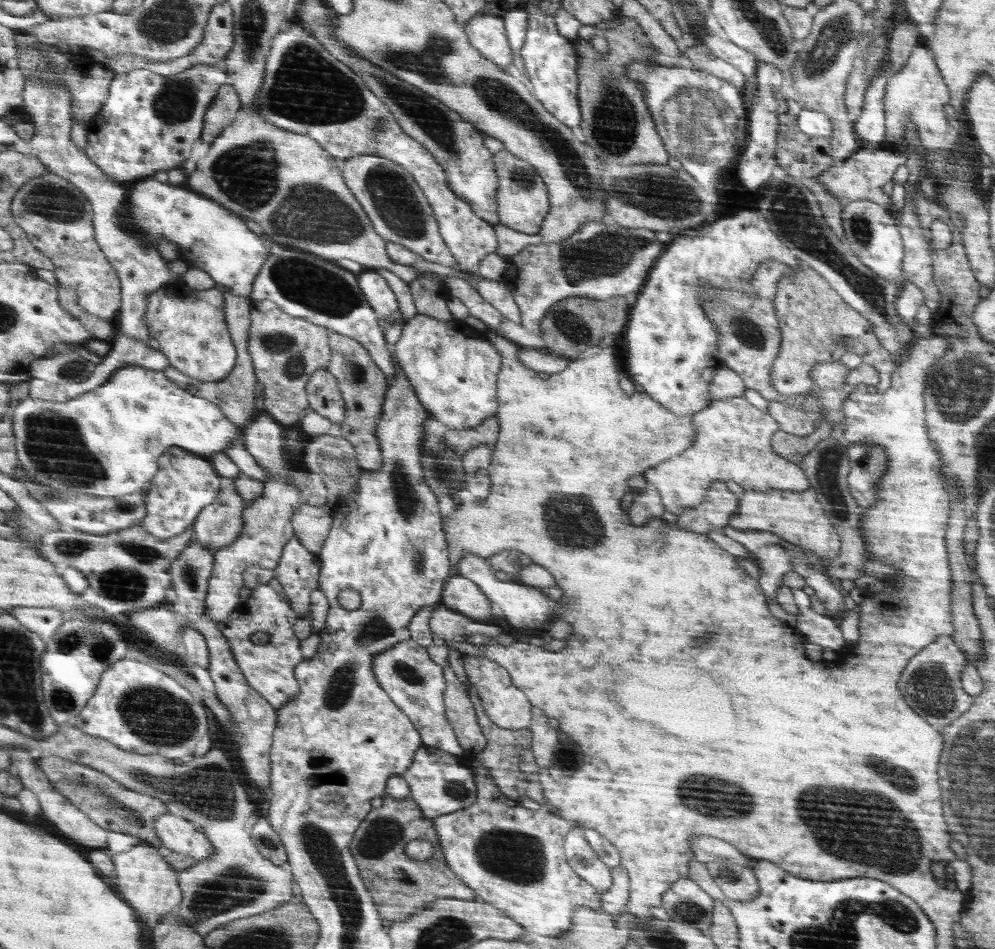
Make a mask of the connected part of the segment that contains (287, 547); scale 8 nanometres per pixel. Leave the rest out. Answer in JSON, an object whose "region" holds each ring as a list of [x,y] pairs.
{"region":[[[295,534],[284,545],[281,559],[276,568],[273,568],[276,580],[290,599],[289,605],[298,616],[303,616],[310,610],[310,593],[318,589],[320,567],[318,555],[313,555]]]}

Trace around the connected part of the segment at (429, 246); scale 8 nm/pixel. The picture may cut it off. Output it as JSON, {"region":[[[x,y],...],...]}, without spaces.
{"region":[[[372,154],[347,158],[340,166],[346,184],[349,188],[354,188],[353,195],[362,200],[361,208],[370,212],[369,220],[373,223],[373,228],[378,228],[378,233],[386,241],[405,246],[428,262],[461,270],[441,236],[432,205],[409,169],[405,169],[397,161]]]}

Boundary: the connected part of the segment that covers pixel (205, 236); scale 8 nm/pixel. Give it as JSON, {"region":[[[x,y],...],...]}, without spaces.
{"region":[[[146,177],[130,184],[131,195],[129,198],[129,222],[135,232],[145,234],[153,246],[161,246],[163,238],[175,242],[181,250],[180,257],[190,268],[201,268],[208,271],[221,285],[230,288],[230,293],[239,297],[250,296],[257,275],[261,272],[266,254],[277,252],[281,247],[268,236],[258,237],[250,231],[244,218],[232,212],[220,201],[192,190],[192,188],[181,188],[180,185],[160,182],[156,177]]]}

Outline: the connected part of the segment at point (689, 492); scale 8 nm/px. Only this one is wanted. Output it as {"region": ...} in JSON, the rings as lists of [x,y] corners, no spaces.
{"region":[[[746,398],[716,400],[692,418],[698,438],[693,447],[680,455],[646,471],[644,477],[653,484],[663,502],[663,507],[680,515],[689,507],[701,506],[711,483],[732,480],[746,491],[769,492],[771,490],[805,491],[810,487],[808,478],[800,467],[773,451],[772,439],[778,432],[778,422],[767,412],[758,410]]]}

